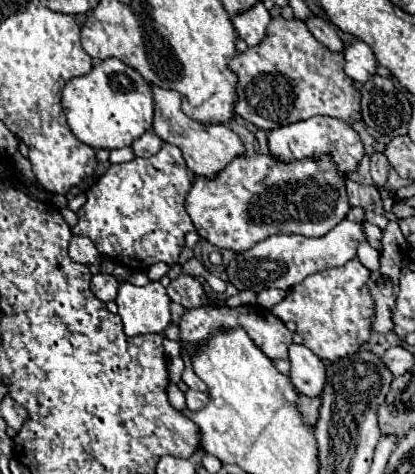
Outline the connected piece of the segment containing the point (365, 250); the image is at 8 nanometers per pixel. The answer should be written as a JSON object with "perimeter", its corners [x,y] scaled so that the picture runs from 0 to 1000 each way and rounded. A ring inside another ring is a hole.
{"perimeter":[[[882,508],[863,517],[863,546],[892,572],[901,572],[901,568],[916,563],[916,530],[906,530],[901,521],[892,521]]]}

